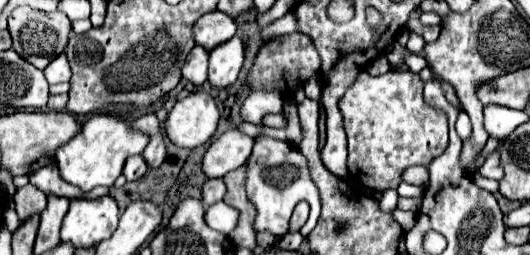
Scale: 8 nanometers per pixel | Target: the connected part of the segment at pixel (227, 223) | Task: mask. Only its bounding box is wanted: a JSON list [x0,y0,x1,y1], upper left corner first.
[205,202,239,236]

